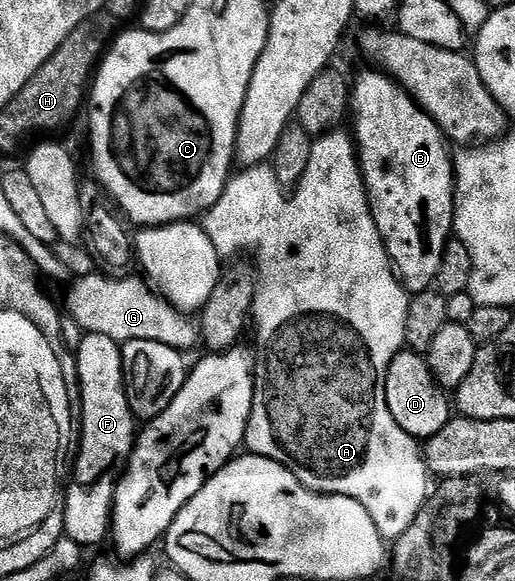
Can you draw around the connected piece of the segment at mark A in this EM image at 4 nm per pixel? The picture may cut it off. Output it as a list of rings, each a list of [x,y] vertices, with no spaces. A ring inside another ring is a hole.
[[[338,128],[330,134],[322,134],[314,141],[311,148],[311,160],[307,164],[307,172],[303,172],[303,180],[297,187],[293,199],[288,202],[281,189],[279,180],[275,176],[272,165],[262,164],[251,166],[240,171],[241,175],[228,183],[219,200],[213,205],[211,212],[203,218],[203,228],[207,236],[219,247],[222,255],[241,256],[246,250],[255,259],[257,271],[257,295],[253,301],[251,315],[252,325],[257,325],[257,346],[255,345],[255,365],[253,368],[253,407],[249,417],[249,427],[245,433],[244,445],[252,453],[275,460],[283,464],[311,492],[316,494],[338,494],[347,496],[363,508],[367,508],[367,516],[375,520],[375,528],[386,540],[395,540],[413,522],[418,521],[421,505],[425,502],[425,493],[429,490],[431,475],[425,467],[423,450],[418,439],[412,438],[395,422],[387,406],[387,388],[385,377],[391,362],[405,346],[405,329],[407,328],[407,308],[410,295],[397,277],[389,254],[381,239],[373,211],[369,204],[369,197],[365,191],[365,176],[361,172],[361,164],[357,160],[357,147],[352,133],[344,134],[344,129]]]

